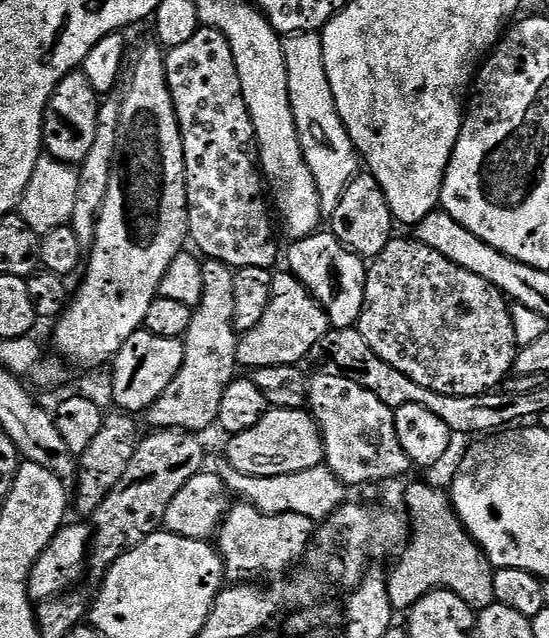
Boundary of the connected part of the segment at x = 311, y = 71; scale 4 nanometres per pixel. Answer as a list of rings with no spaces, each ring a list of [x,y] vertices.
[[[306,32],[290,37],[285,42],[285,59],[289,73],[289,99],[293,102],[293,115],[305,163],[313,173],[322,211],[329,212],[340,204],[357,170],[357,162],[359,166],[359,150],[331,92],[323,62],[320,33]]]

